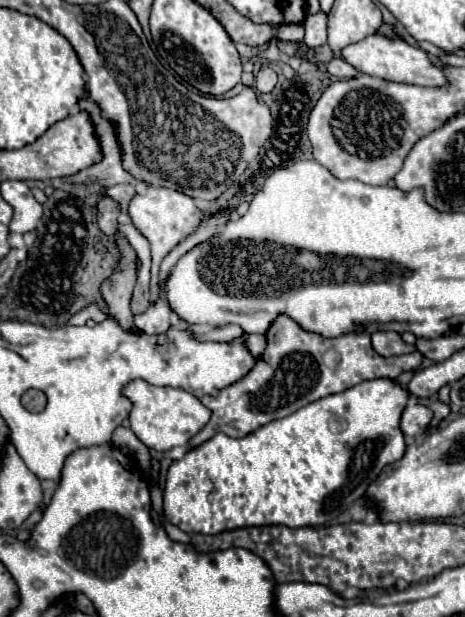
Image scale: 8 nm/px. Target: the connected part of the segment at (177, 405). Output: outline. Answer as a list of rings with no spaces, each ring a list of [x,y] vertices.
[[[136,379],[124,387],[124,397],[132,403],[130,411],[130,429],[134,435],[154,451],[168,451],[178,445],[186,445],[208,421],[210,409],[206,409],[198,397],[190,395],[184,389],[174,387],[156,387],[142,379]]]

